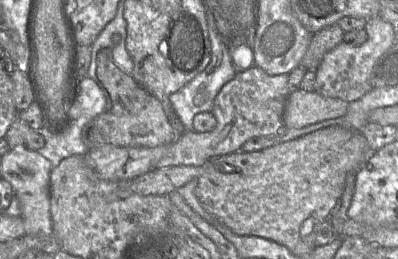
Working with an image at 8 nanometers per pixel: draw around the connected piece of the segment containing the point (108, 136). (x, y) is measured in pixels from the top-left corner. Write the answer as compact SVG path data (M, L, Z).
M104 48L97 54L97 77L109 94L111 107L87 126L89 151L106 144L152 148L171 145L176 140L176 133L169 124L160 101L115 65L111 49Z

